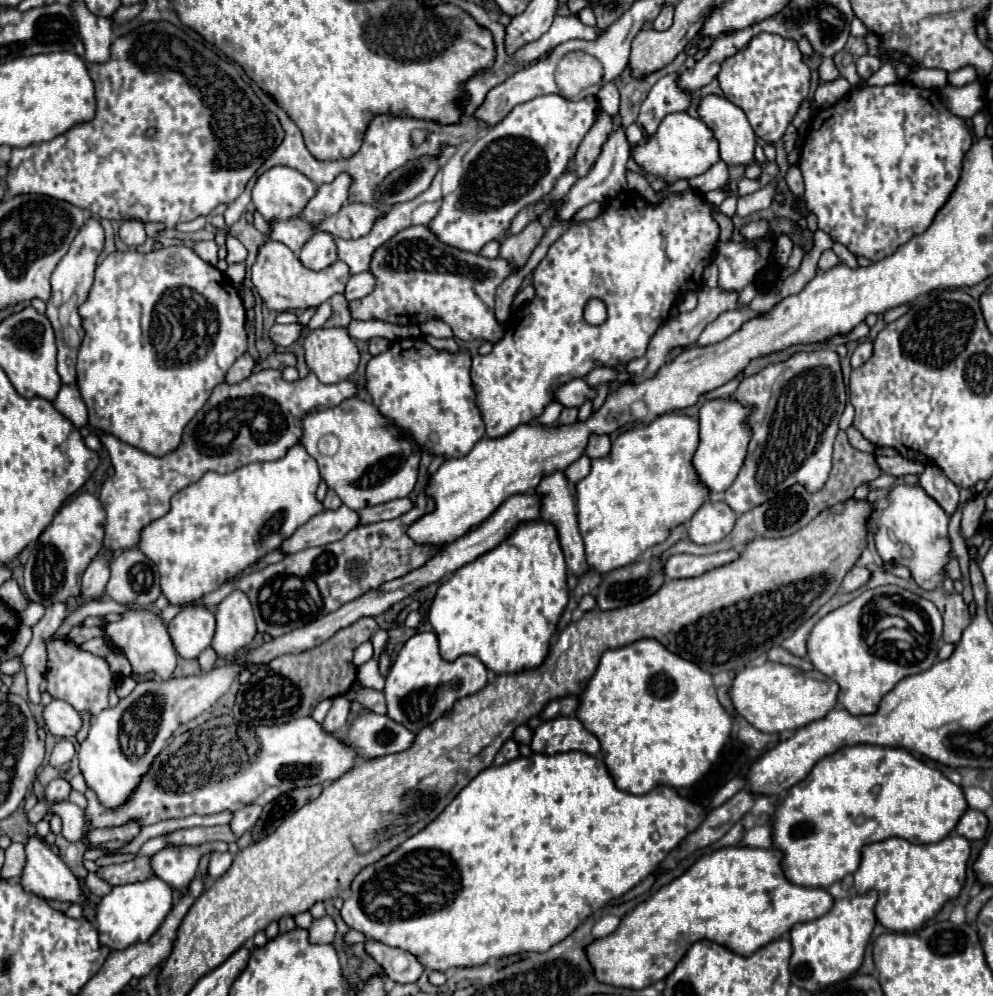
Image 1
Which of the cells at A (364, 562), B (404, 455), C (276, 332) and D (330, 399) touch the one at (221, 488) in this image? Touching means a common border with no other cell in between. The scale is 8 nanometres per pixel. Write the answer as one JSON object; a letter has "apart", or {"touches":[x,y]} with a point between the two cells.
{"A":{"touches":[211,591]},"B":{"touches":[312,457]},"C":"apart","D":{"touches":[217,473]}}

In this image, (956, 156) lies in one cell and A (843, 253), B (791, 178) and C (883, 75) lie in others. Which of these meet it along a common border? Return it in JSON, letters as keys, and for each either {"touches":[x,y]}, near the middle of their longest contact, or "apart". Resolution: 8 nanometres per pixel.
{"A":{"touches":[845,246]},"B":{"touches":[802,178]},"C":{"touches":[880,85]}}

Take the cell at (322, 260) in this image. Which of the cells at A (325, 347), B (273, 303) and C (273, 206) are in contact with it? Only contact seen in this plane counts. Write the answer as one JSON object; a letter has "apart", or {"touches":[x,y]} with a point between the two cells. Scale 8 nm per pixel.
{"A":"apart","B":{"touches":[315,269]},"C":"apart"}

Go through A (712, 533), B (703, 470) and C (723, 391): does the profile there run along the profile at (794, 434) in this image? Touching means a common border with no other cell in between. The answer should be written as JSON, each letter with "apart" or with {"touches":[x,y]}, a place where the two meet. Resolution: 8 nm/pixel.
{"A":{"touches":[729,505]},"B":{"touches":[748,439]},"C":{"touches":[737,386]}}

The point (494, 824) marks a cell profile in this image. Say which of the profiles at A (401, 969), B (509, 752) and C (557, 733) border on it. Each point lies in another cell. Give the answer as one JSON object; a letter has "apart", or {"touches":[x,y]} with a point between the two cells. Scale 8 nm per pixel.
{"A":{"touches":[402,949]},"B":{"touches":[506,761]},"C":{"touches":[566,751]}}

